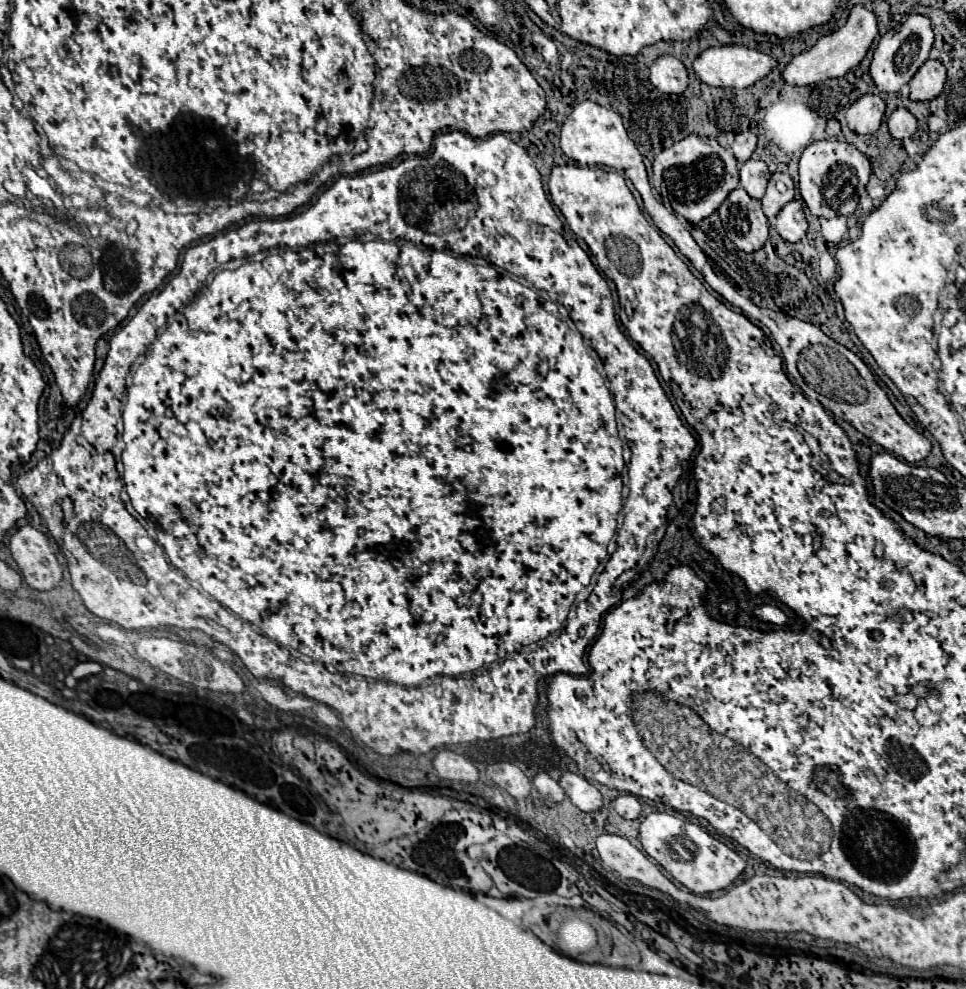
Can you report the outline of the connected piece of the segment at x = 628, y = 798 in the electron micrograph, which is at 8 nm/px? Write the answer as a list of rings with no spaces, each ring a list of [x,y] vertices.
[[[621,794],[617,800],[615,800],[615,810],[619,816],[623,816],[625,820],[637,820],[639,814],[641,814],[641,804],[635,796],[631,794]]]

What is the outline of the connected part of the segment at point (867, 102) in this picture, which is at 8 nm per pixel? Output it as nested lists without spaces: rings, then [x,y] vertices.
[[[865,94],[849,106],[845,118],[847,118],[847,126],[855,134],[875,134],[881,126],[883,114],[885,114],[883,100],[879,96]]]

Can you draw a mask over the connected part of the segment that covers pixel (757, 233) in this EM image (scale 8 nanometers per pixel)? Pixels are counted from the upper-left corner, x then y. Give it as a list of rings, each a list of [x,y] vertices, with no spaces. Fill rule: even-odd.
[[[737,188],[717,210],[727,232],[727,238],[743,252],[759,250],[767,236],[769,226],[761,210],[761,202],[751,198],[743,188]]]

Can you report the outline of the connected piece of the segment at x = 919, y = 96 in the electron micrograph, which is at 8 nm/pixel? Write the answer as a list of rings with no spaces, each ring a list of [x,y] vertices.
[[[927,60],[909,82],[911,88],[909,98],[921,102],[933,100],[943,92],[943,86],[945,86],[945,66],[939,60]]]

